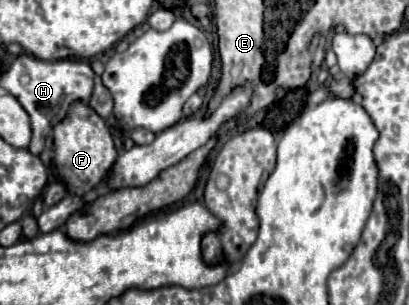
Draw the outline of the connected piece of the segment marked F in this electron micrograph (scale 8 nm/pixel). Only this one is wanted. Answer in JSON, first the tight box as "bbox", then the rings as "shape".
{"bbox":[54,101,118,195],"shape":[[[74,101],[66,113],[66,117],[54,125],[54,165],[56,171],[66,185],[66,189],[74,195],[84,195],[92,191],[104,175],[110,171],[112,163],[116,161],[118,153],[114,149],[114,141],[110,129],[106,127],[104,119],[92,111],[82,101]]]}

